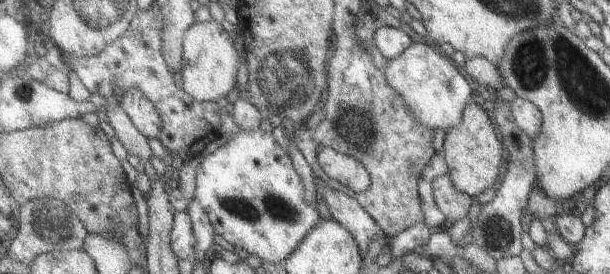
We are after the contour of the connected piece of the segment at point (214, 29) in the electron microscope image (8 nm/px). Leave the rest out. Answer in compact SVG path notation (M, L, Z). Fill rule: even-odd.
M215 19L200 23L197 21L184 42L185 67L183 67L183 87L185 91L201 102L219 101L237 87L239 75L239 51L235 45L235 34L222 22Z

